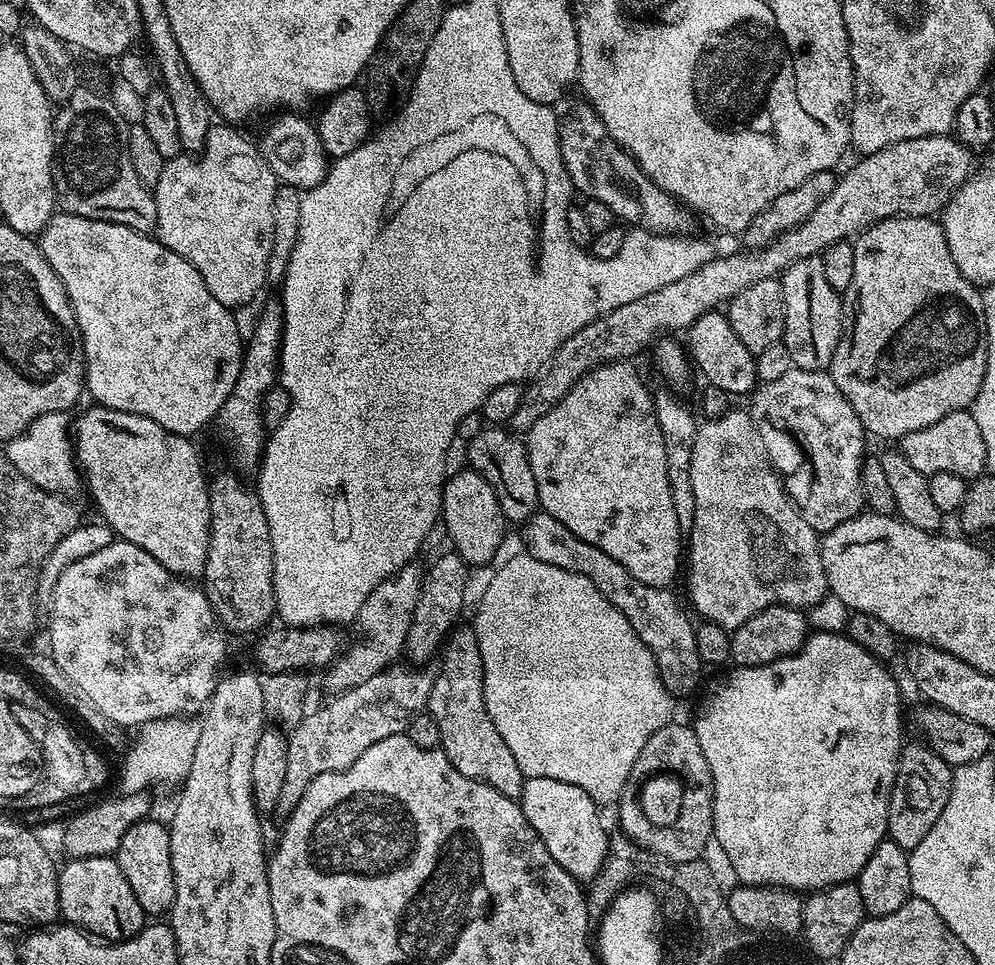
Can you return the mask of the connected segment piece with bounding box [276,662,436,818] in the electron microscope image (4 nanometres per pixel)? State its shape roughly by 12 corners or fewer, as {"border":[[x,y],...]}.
{"border":[[397,662],[287,733],[286,818],[427,709],[428,666]]}

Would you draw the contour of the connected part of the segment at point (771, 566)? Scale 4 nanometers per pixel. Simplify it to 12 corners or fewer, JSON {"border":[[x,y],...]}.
{"border":[[751,411],[694,438],[695,615],[829,595],[820,536]]}

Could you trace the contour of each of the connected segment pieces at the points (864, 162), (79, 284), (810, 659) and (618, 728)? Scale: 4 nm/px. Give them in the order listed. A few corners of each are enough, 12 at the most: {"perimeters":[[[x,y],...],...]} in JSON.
{"perimeters":[[[955,135],[886,146],[794,230],[582,326],[531,377],[528,429],[747,287],[891,216],[935,217],[974,171]],[[38,233],[97,405],[195,437],[245,341],[151,235]],[[843,631],[694,720],[740,884],[855,881],[900,688]],[[512,556],[476,608],[484,705],[527,777],[615,805],[673,719],[577,572]]]}

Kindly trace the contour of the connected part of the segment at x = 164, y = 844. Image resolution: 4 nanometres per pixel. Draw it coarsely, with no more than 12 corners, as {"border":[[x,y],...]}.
{"border":[[138,821],[114,853],[149,917],[174,902],[170,834]]}

